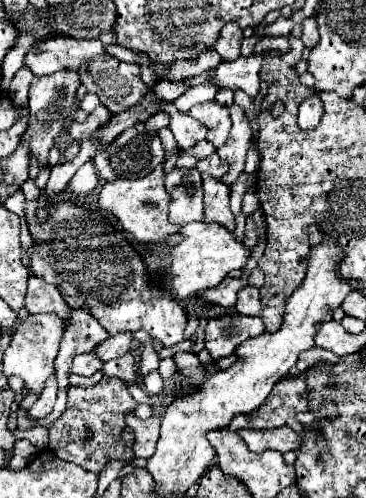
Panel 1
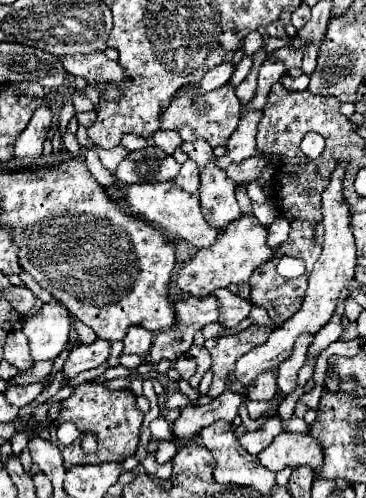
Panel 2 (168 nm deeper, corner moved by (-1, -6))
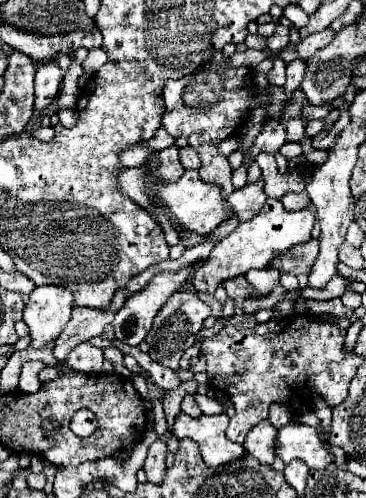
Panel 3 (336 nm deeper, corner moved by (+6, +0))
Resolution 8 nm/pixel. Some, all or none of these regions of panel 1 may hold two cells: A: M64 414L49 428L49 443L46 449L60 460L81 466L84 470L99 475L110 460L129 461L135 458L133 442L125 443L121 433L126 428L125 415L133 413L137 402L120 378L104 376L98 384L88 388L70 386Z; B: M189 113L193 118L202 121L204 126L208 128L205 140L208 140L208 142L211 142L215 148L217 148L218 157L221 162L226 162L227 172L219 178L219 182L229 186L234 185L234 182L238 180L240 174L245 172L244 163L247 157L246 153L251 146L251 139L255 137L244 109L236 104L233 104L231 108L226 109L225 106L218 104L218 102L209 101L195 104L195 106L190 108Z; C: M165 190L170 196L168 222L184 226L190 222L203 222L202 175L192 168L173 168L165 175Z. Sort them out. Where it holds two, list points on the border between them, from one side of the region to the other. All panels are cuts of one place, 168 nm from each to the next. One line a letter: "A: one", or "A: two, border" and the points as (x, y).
A: one
B: two, border (229, 109), (228, 113), (231, 120), (229, 134), (226, 141), (217, 149)
C: one

